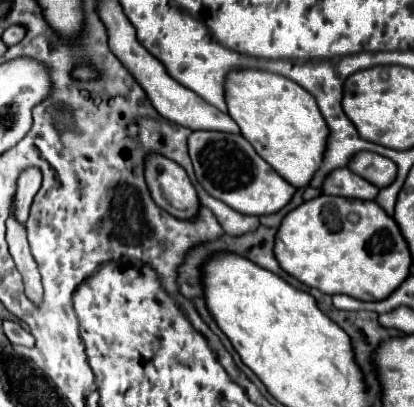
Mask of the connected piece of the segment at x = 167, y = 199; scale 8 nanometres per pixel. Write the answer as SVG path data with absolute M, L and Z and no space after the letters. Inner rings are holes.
M152 154L152 158L144 162L144 176L148 190L160 208L168 210L176 218L188 220L198 212L200 202L196 190L182 166L170 158Z

